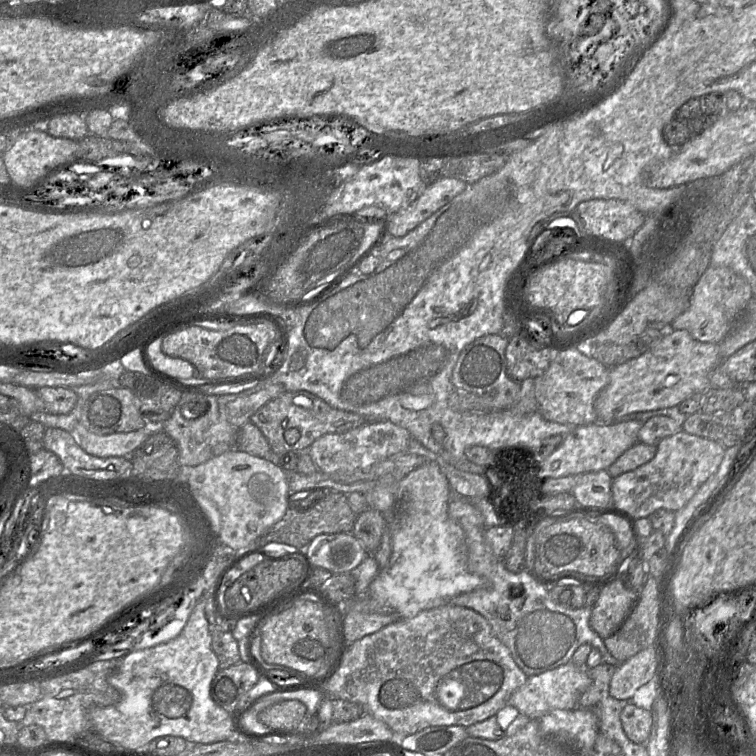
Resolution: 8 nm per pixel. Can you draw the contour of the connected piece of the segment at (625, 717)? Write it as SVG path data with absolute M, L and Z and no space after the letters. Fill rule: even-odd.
M627 703L621 712L620 720L625 734L632 742L646 744L653 725L652 709L646 710Z

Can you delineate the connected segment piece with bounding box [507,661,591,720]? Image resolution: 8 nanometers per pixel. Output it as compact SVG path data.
M572 661L541 674L528 677L526 683L517 689L508 704L531 720L539 720L553 710L571 710L577 707L578 699L591 685L586 666L576 666Z

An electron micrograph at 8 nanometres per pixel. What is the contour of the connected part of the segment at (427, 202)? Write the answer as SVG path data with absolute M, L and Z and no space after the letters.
M442 178L427 186L421 196L406 208L400 208L388 216L388 234L393 237L405 236L462 193L467 185L458 178Z

